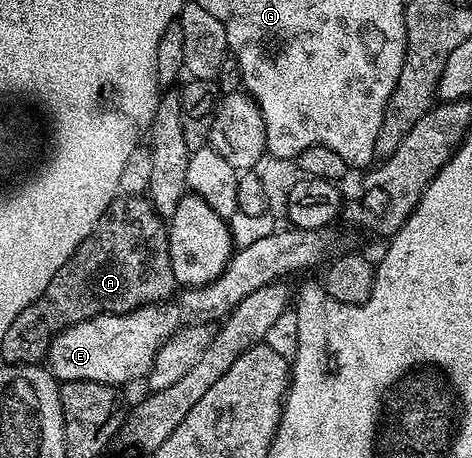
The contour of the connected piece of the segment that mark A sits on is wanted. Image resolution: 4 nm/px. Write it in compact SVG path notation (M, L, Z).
M129 196L124 201L112 207L103 225L96 231L97 247L86 258L78 257L72 265L58 273L53 285L47 291L49 303L42 308L41 315L17 338L18 363L44 363L49 352L50 338L59 331L66 330L68 326L85 322L97 314L129 314L132 310L138 310L140 306L165 304L172 299L169 297L173 293L174 295L178 293L175 272L171 268L169 232L166 223L148 197Z

